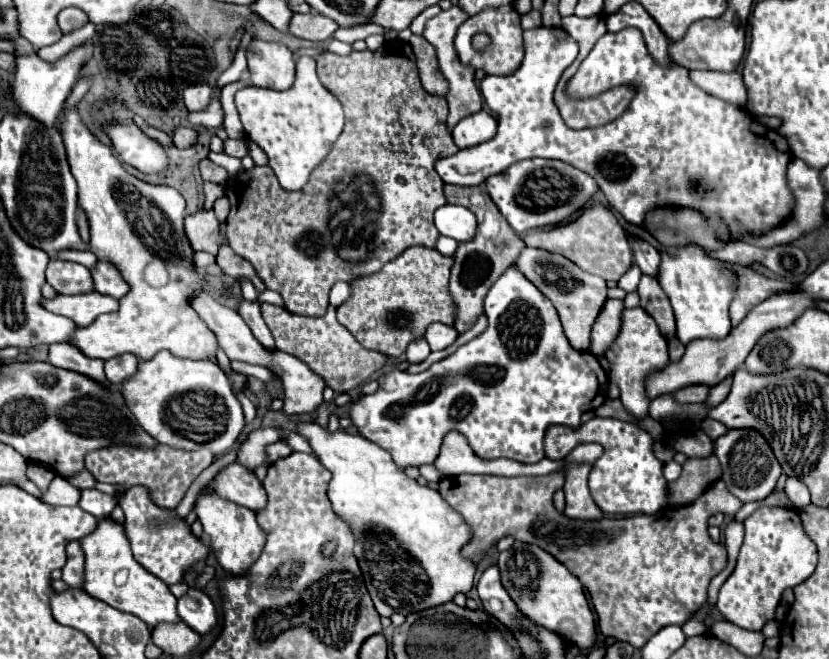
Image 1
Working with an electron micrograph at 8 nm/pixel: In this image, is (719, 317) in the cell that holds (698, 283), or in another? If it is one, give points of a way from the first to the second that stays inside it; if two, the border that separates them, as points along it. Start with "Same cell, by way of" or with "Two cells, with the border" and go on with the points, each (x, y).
Same cell, by way of (705, 283)

